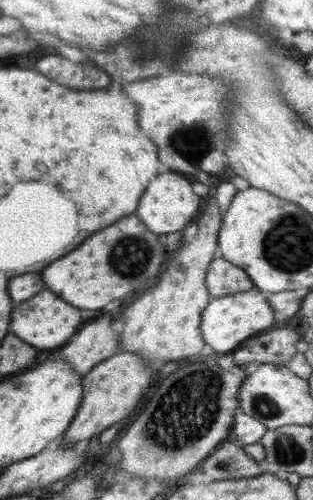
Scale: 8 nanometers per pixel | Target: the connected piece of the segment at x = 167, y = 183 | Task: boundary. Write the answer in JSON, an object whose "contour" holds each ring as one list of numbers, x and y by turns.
{"contour":[[164,170,159,172,144,190,144,197,140,197,136,215,152,233,167,234,172,231,182,231,190,221,194,219,196,221,204,203,205,199,194,193,190,181,177,172]]}

